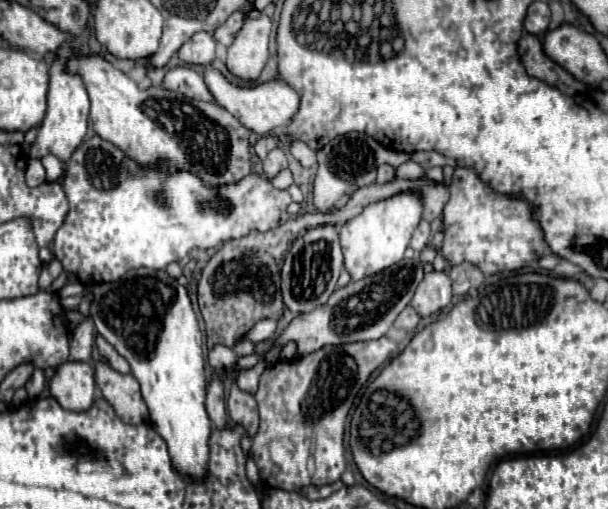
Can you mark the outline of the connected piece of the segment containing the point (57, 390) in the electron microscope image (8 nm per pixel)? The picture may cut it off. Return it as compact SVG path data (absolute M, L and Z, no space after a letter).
M64 362L54 368L50 378L50 394L66 410L88 410L96 396L94 368L90 362Z

